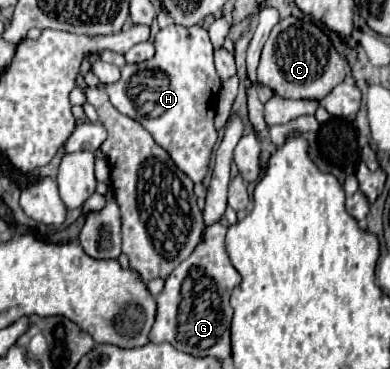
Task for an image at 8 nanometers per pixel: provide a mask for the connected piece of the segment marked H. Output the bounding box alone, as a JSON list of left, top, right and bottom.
[103,26,221,182]

